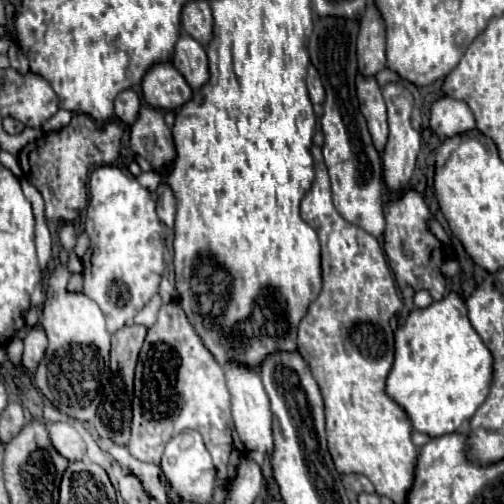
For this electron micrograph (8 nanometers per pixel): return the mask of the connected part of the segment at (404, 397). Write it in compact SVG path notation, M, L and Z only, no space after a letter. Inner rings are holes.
M450 292L448 296L444 296L438 302L432 302L424 310L414 308L408 314L406 324L396 330L394 340L396 340L396 358L390 376L386 380L386 392L406 410L414 430L424 432L432 438L460 430L462 422L464 420L468 422L474 416L476 408L486 400L494 372L492 368L494 356L482 342L478 332L472 328L464 300L456 292Z

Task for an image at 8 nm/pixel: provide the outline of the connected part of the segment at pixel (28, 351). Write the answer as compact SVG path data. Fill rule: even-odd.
M34 326L26 336L24 336L24 366L28 372L34 372L36 366L40 364L44 352L48 348L48 338L40 326Z

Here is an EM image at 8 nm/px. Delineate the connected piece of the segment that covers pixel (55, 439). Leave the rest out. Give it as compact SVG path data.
M54 422L54 424L48 426L48 434L50 434L52 446L68 462L76 462L76 460L84 458L86 444L84 444L82 436L78 434L78 430L72 424L68 424L68 422Z

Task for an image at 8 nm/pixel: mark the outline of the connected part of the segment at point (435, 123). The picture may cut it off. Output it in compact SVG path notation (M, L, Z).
M442 96L432 104L432 114L430 114L430 126L436 132L438 138L448 138L458 132L466 132L476 128L472 110L468 108L466 102Z

